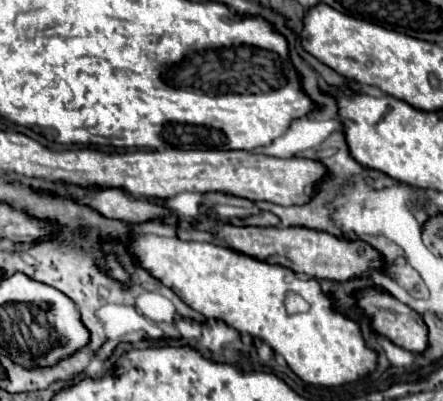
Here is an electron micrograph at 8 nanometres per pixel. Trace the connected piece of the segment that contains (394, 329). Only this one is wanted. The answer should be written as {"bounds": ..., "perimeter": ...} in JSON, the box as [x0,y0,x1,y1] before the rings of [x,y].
{"bounds":[355,288,427,352],"perimeter":[[[375,288],[357,290],[355,296],[357,296],[357,308],[371,322],[371,328],[377,334],[389,338],[393,344],[397,344],[397,346],[401,346],[401,348],[405,348],[409,352],[423,352],[425,350],[425,346],[427,346],[427,326],[425,326],[425,322],[421,320],[421,316],[415,310],[411,310],[407,304],[399,302],[391,294],[379,292]]]}

